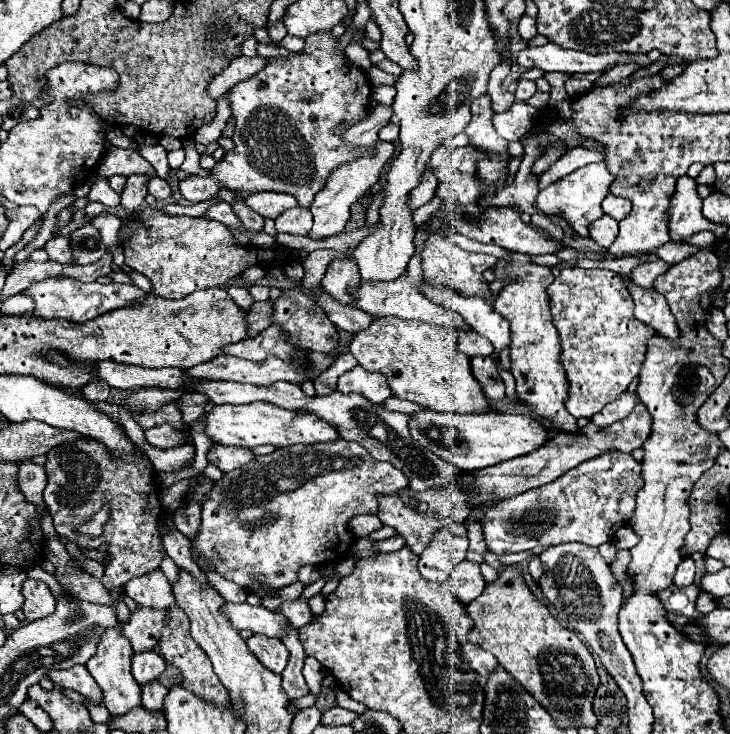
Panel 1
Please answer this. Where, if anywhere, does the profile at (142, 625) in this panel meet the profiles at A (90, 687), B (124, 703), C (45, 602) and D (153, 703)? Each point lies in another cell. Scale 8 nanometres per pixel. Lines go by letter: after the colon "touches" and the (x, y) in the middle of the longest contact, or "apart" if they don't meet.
A: apart
B: touches (127, 639)
C: apart
D: apart

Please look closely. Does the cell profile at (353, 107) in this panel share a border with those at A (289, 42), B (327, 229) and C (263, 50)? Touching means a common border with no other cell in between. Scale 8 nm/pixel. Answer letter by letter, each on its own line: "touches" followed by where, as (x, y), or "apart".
A: touches (302, 48)
B: touches (337, 167)
C: touches (281, 56)

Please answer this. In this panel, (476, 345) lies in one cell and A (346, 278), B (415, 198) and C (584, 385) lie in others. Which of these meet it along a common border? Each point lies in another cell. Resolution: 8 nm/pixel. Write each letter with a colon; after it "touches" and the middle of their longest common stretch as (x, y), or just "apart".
A: apart
B: apart
C: apart

